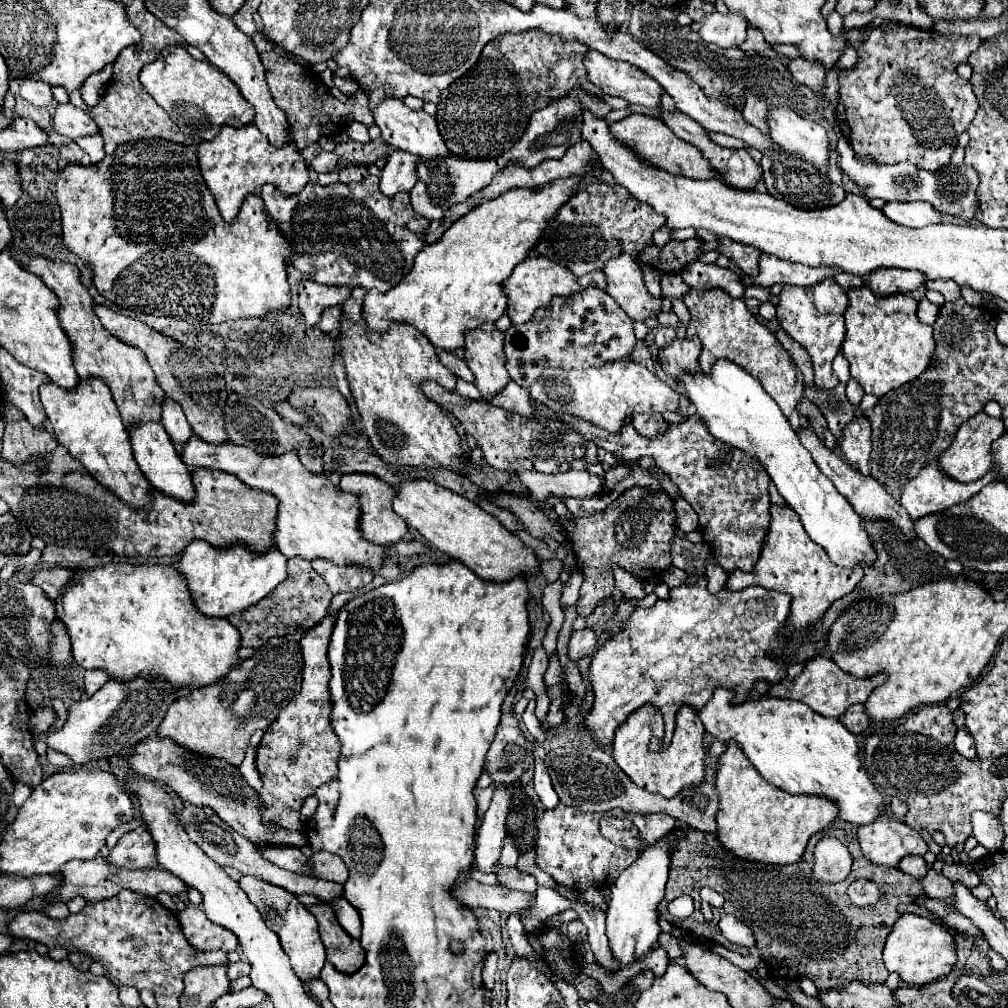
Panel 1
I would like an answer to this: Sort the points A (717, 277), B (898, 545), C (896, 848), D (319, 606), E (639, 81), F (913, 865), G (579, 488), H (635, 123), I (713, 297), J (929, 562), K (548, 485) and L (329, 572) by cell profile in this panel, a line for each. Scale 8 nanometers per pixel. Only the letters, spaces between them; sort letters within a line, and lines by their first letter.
A
B J
C
D
E
F
G K
H
I
L

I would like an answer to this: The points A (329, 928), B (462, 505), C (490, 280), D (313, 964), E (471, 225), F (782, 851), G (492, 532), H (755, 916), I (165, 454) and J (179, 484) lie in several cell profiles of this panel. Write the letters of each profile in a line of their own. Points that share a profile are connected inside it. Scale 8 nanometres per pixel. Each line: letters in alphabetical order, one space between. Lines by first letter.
A
B G
C E
D
F
H
I J

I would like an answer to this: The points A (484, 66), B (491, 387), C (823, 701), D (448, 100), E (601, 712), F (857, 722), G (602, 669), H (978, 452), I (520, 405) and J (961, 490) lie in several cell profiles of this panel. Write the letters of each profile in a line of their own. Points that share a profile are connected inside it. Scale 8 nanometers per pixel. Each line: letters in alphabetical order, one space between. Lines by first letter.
A D
B
C
E G
F
H
I
J

